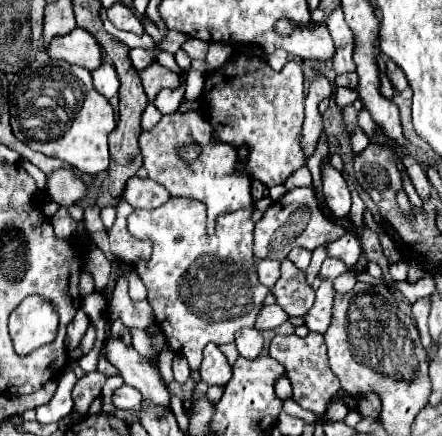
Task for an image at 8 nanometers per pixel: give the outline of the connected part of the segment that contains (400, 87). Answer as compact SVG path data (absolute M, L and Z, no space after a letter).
M386 63L386 73L388 73L388 79L392 81L392 87L394 87L394 91L404 91L406 87L408 87L408 81L406 81L406 75L398 69L398 65L394 65L394 63Z

